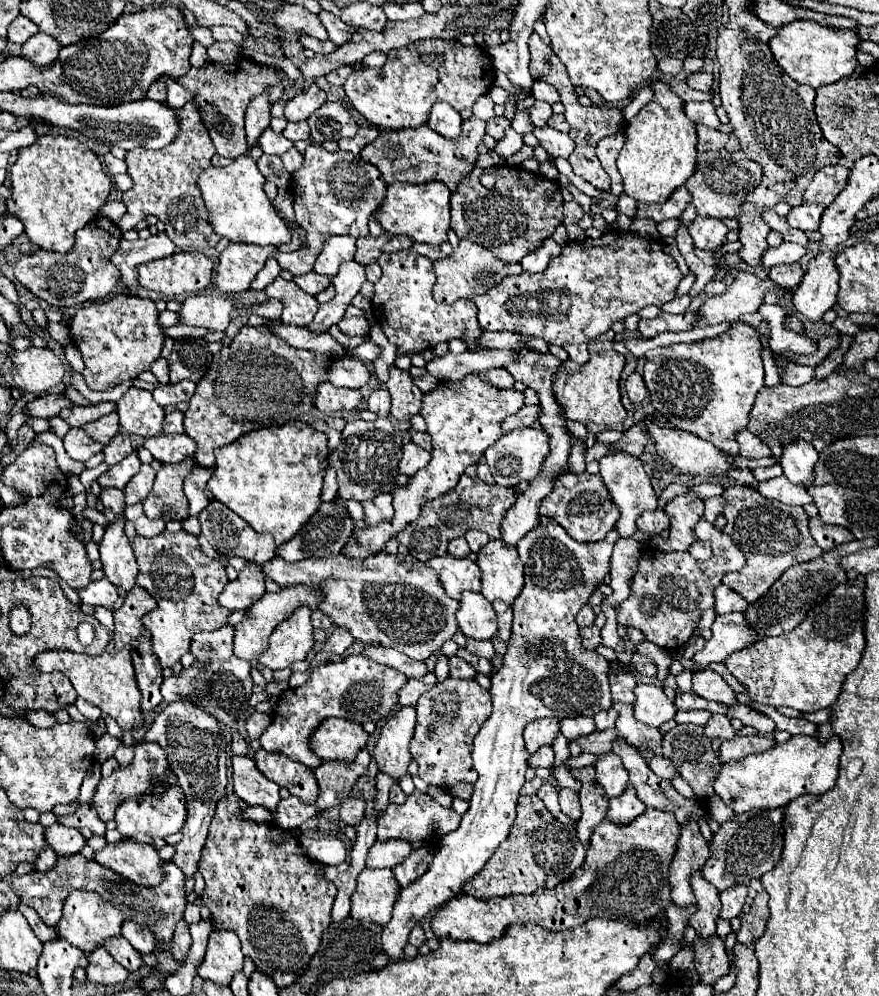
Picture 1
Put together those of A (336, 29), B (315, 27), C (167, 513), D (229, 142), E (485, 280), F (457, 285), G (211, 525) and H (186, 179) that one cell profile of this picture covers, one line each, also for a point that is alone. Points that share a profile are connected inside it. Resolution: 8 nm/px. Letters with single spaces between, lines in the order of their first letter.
A
B
C
D
E F
G
H

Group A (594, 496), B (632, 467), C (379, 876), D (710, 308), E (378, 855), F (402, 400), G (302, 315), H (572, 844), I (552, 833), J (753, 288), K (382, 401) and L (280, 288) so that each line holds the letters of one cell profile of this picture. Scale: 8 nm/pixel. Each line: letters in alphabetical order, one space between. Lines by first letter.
A
B
C
D J
E
F
G L
H I
K

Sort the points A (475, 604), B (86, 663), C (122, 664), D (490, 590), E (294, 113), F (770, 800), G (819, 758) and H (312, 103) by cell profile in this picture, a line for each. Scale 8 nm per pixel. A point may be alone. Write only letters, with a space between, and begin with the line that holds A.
A
B C
D
E H
F G

